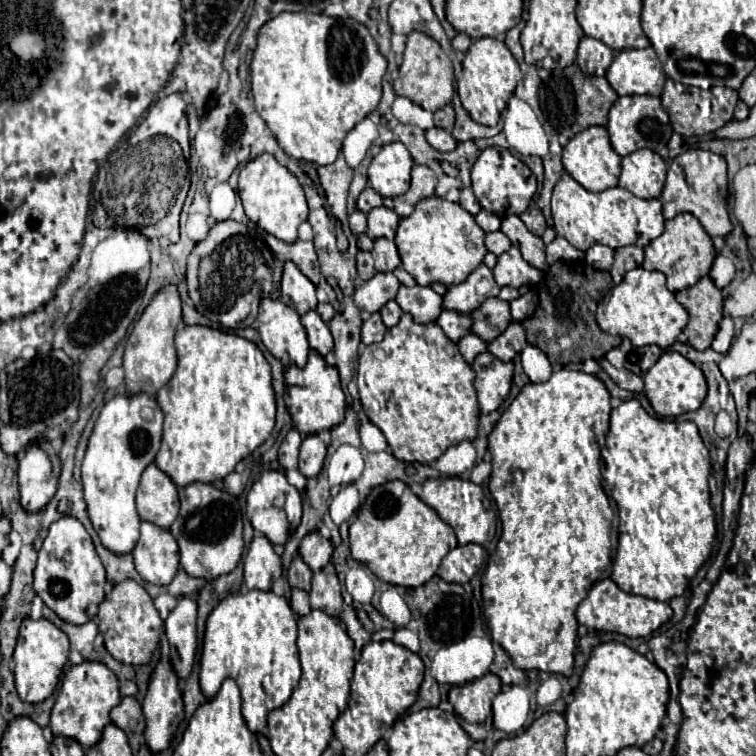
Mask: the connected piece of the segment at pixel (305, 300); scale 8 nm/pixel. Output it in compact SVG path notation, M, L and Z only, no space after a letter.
M292 261L284 263L284 275L282 275L282 287L280 287L280 299L294 307L300 315L304 315L310 309L316 309L318 299L316 299L316 287Z

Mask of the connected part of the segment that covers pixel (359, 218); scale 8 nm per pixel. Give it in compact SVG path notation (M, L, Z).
M354 211L352 215L350 215L350 229L352 229L352 233L354 235L360 235L360 233L364 233L366 231L366 215L364 213L360 213L360 211Z

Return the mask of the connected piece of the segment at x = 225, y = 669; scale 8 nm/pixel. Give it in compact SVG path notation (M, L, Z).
M260 589L228 593L212 609L206 621L200 659L200 687L204 695L210 699L226 677L236 679L242 691L242 715L246 725L254 733L262 731L268 713L282 707L298 685L300 659L296 633L296 615L284 595Z

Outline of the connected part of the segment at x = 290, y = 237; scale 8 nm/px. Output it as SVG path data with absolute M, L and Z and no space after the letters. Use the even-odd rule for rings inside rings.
M260 153L242 167L238 193L250 221L286 243L296 241L296 229L308 217L308 203L304 189L292 171L284 169L284 165L280 165L270 153Z

